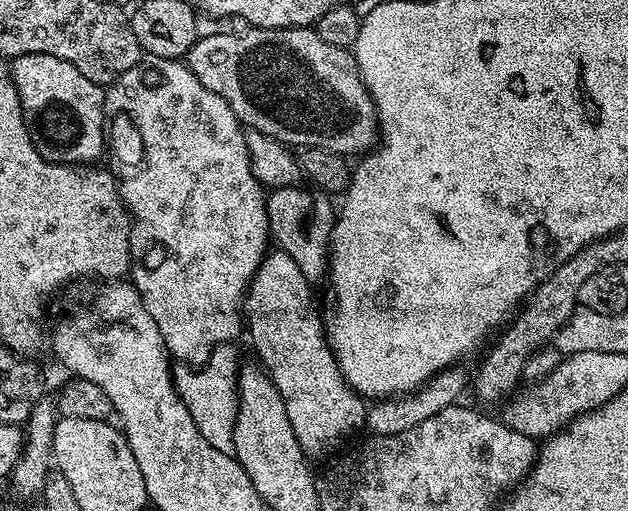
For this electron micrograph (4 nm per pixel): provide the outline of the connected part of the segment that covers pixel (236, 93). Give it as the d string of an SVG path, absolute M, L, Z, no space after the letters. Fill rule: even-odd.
M247 27L242 31L246 32L238 32L235 36L226 32L218 32L215 36L199 35L184 57L192 74L196 74L212 94L220 94L224 102L232 106L239 124L260 130L260 134L268 134L268 138L276 138L294 150L323 148L339 156L354 158L375 147L380 136L378 110L360 78L353 51L324 42L313 27Z

